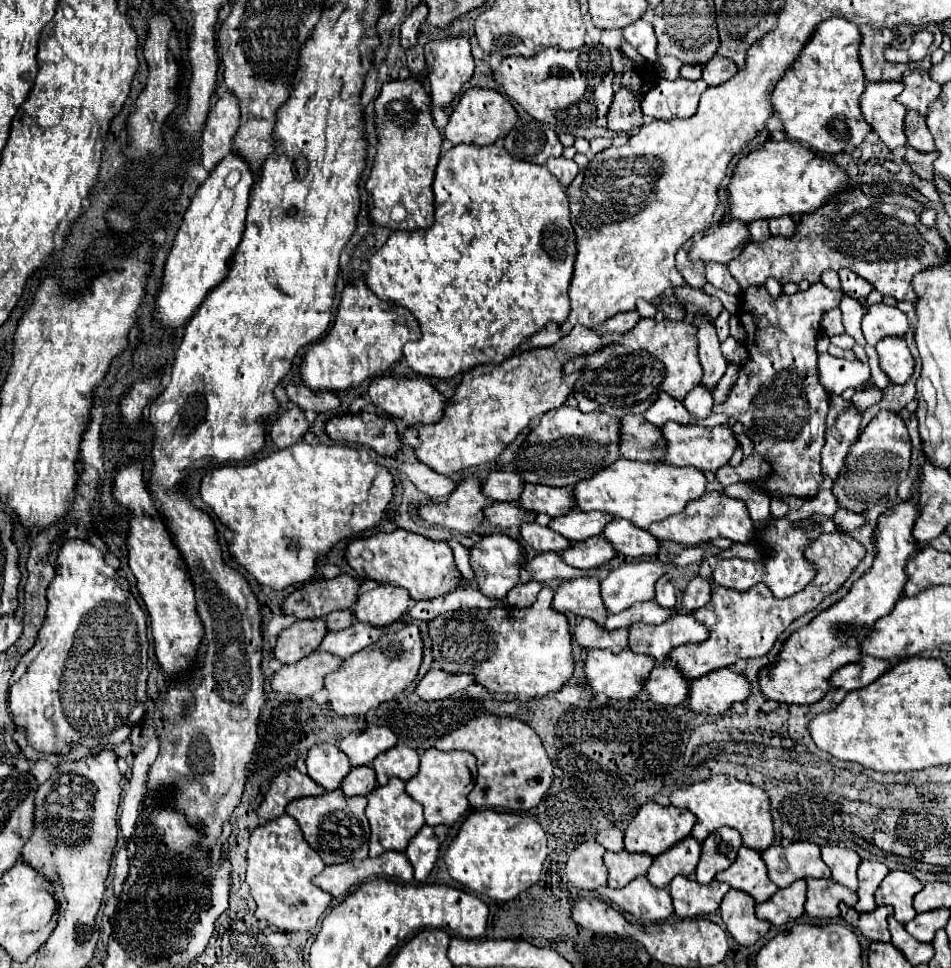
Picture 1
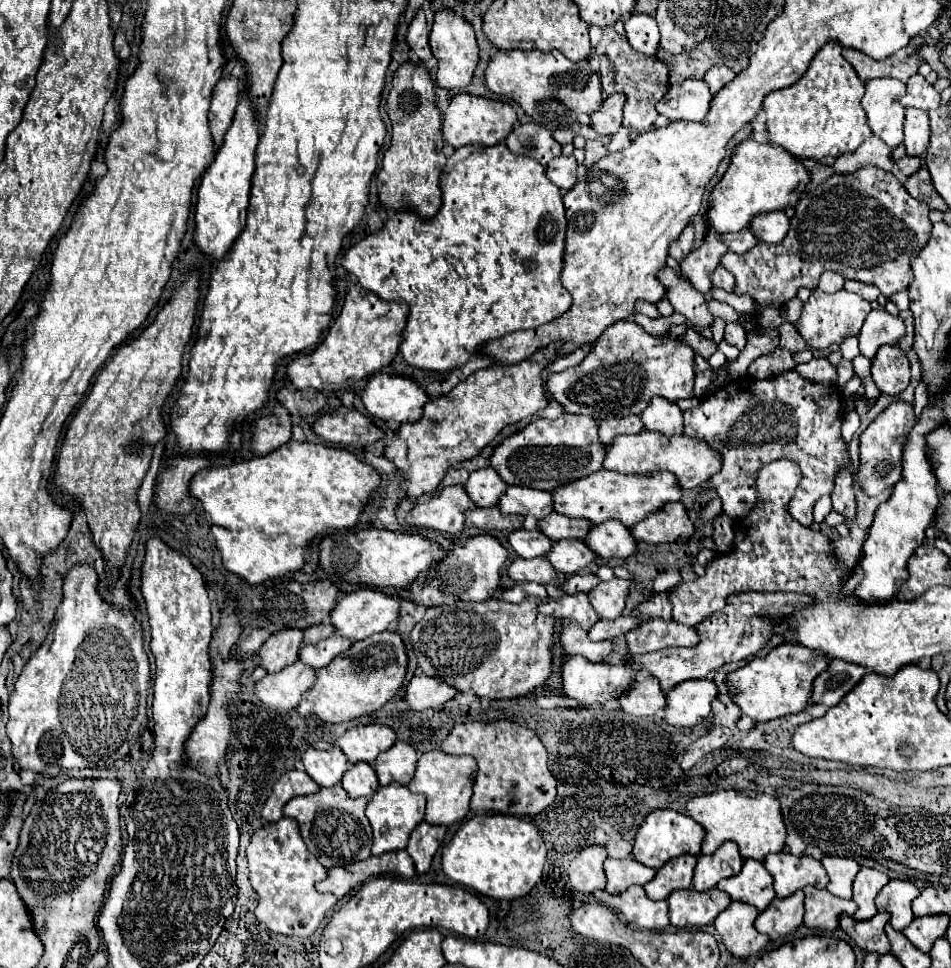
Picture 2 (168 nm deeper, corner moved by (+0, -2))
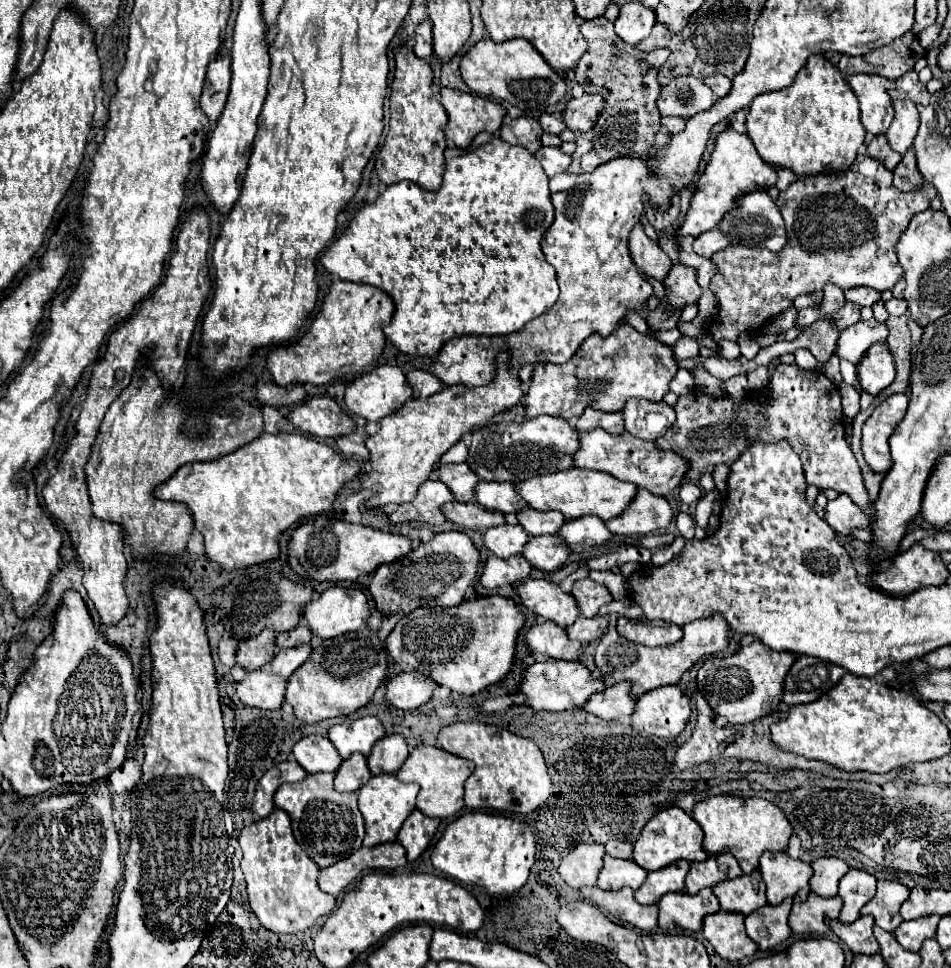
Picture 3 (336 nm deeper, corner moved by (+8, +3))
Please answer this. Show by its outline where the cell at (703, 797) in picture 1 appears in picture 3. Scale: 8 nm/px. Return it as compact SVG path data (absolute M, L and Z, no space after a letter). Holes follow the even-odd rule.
M709 796L707 800L695 804L693 818L705 832L705 852L711 856L731 852L737 858L741 870L747 874L759 868L759 858L765 850L785 852L789 838L793 836L793 826L785 818L785 814L773 802L767 802L763 798Z

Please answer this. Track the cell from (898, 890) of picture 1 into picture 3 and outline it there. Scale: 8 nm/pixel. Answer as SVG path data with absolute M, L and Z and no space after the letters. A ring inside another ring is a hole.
M879 880L877 882L877 894L865 908L861 908L861 914L871 914L875 918L875 924L887 932L893 932L903 920L899 914L901 904L909 896L909 888L899 882Z

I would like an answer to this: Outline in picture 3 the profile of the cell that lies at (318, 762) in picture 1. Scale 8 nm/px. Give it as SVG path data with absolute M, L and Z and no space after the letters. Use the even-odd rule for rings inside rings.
M305 736L293 746L297 762L309 772L335 772L341 764L341 756L325 736Z

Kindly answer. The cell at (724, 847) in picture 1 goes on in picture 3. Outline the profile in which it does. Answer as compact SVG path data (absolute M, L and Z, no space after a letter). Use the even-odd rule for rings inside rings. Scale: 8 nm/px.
M725 852L721 856L709 856L705 862L691 864L691 870L685 878L685 892L697 894L703 888L713 888L723 880L733 880L743 876L733 854Z

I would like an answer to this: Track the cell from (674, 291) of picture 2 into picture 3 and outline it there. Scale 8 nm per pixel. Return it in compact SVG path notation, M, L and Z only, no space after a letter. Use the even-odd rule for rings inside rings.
M635 224L635 228L629 234L627 246L629 246L629 254L635 262L635 266L643 274L647 274L659 282L665 280L665 276L673 264L671 264L669 256L663 254L663 250L645 234L643 224Z

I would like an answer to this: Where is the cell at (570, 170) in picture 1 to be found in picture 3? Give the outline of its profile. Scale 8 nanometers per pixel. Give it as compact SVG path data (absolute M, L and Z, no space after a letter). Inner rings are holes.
M541 146L535 152L535 158L541 162L541 166L549 178L559 172L565 172L567 166L571 164L571 156L563 154L561 148L551 148L551 146Z

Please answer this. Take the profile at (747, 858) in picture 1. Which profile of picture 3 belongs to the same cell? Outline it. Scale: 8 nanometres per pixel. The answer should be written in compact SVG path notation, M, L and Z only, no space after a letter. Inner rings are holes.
M759 872L743 874L737 880L725 880L713 888L713 894L719 900L721 910L751 914L757 908L765 906L765 884Z

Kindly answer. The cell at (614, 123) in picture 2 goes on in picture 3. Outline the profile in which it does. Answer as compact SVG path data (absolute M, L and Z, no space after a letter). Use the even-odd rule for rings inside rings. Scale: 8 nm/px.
M583 94L581 98L571 98L563 108L563 122L573 132L589 132L601 108L603 100L597 94Z

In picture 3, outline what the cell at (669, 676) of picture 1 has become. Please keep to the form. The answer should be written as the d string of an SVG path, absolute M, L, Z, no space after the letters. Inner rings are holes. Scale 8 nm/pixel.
M617 682L609 688L605 688L599 694L593 694L583 710L601 718L601 720L615 720L619 716L631 716L635 708L635 698L629 696L629 684Z

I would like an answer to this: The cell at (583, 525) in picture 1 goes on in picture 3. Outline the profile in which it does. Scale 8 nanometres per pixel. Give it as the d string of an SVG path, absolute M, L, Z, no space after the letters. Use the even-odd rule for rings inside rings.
M523 508L517 512L519 526L529 534L529 536L541 536L541 534L555 534L557 528L565 522L561 512L537 512L533 508Z

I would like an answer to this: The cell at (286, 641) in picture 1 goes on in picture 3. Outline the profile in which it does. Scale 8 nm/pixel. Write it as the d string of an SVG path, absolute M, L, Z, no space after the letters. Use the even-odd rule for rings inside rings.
M263 630L259 636L243 640L237 646L235 662L245 670L261 670L275 656L275 632Z

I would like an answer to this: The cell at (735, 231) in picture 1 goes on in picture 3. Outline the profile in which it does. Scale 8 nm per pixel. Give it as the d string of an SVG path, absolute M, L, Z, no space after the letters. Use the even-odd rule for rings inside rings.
M673 264L667 278L663 280L665 286L665 304L667 310L683 310L687 304L695 304L701 294L701 286L697 284L697 272L693 268L681 268L681 264Z

